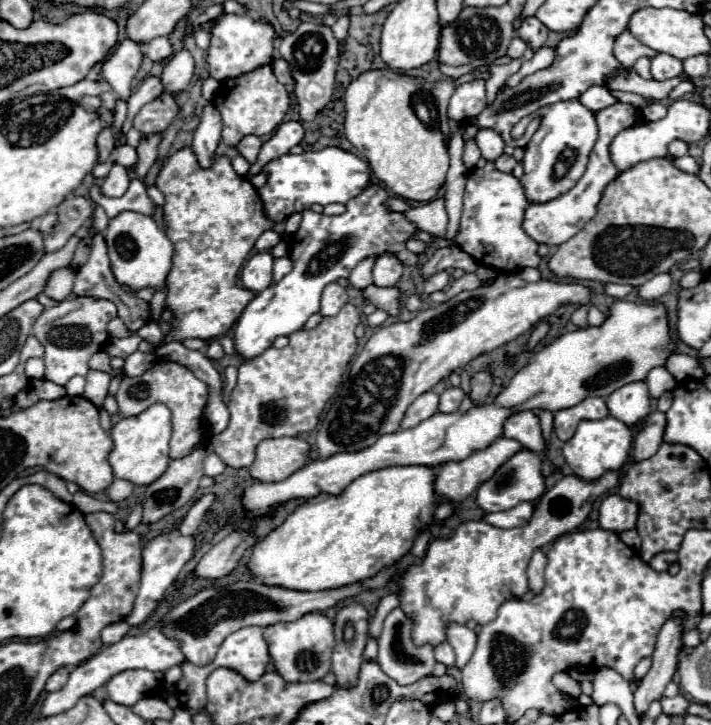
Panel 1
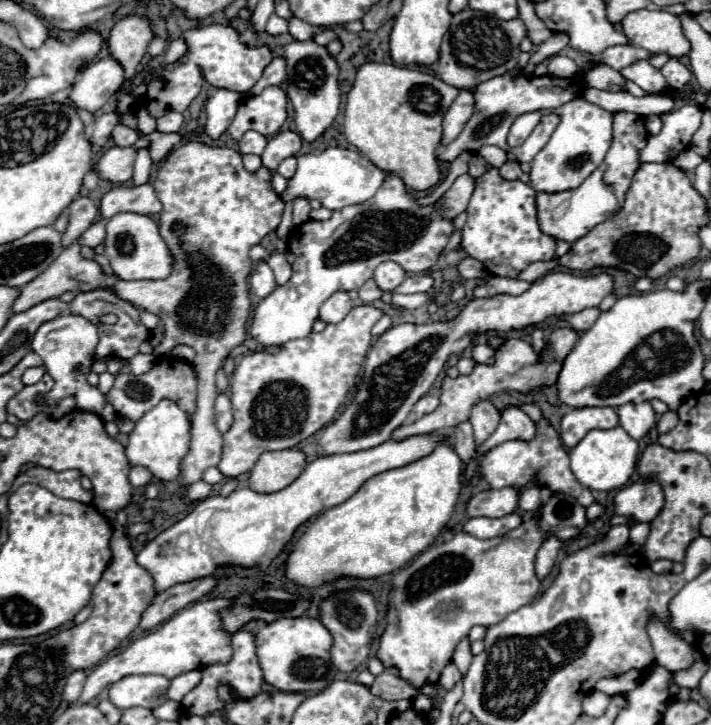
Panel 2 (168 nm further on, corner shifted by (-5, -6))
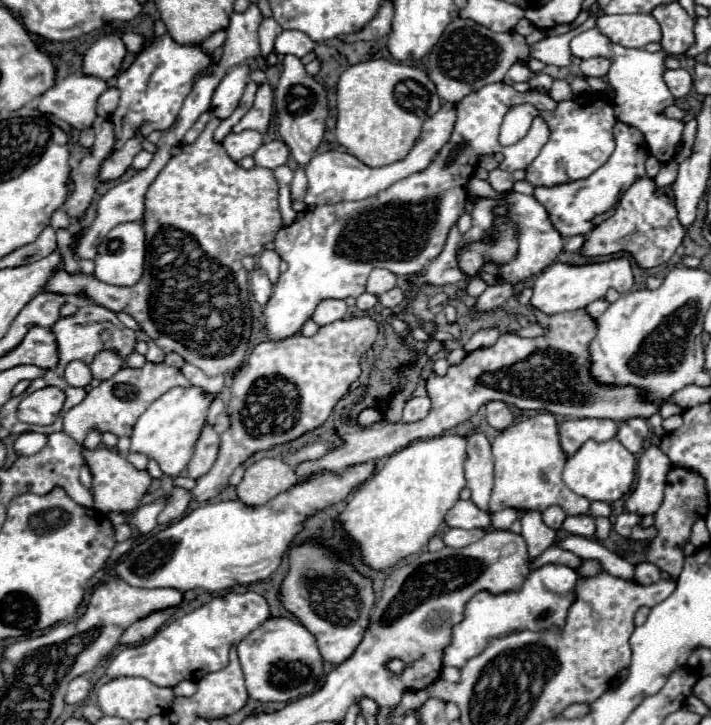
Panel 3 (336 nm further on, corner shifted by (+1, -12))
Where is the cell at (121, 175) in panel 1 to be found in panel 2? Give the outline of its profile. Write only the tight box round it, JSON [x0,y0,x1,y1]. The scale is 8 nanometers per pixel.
[96,146,136,184]

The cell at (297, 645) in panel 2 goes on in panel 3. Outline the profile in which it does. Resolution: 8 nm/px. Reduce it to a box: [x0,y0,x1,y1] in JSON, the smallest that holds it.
[238,618,324,702]

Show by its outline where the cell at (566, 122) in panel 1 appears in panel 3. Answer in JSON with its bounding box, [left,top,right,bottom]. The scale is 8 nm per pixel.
[526,96,616,186]

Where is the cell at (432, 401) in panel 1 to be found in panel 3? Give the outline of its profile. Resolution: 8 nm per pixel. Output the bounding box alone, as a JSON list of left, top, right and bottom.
[402,398,430,422]

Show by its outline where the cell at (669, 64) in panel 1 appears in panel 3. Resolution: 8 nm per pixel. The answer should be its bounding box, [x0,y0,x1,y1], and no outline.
[664,68,692,98]

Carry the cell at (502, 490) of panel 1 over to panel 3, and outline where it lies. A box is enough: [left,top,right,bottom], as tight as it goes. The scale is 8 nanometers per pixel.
[446,500,490,528]

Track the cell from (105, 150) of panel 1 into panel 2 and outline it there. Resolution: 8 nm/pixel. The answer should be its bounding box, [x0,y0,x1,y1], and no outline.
[94,112,120,146]

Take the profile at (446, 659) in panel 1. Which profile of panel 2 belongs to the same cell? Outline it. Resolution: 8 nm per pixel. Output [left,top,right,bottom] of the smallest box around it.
[440,662,460,690]

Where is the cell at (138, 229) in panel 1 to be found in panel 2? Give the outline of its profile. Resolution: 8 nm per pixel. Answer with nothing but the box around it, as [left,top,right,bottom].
[104,214,172,280]

